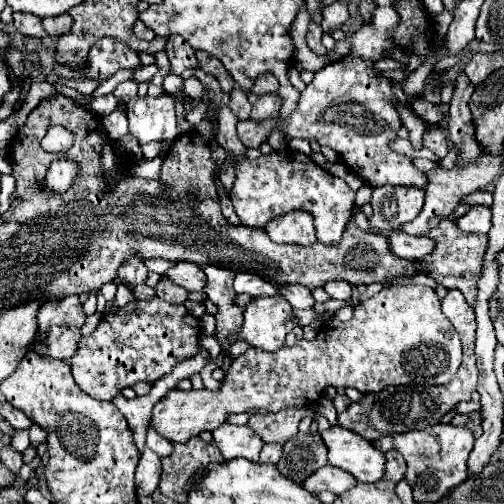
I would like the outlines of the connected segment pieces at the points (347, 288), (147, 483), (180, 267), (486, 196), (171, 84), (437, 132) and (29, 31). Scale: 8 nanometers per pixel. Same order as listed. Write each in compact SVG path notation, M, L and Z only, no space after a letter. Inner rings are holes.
M326 282L324 290L334 300L350 300L352 286L348 282Z
M144 448L136 468L138 496L150 496L158 488L158 482L160 482L160 458L150 448Z
M178 262L174 268L166 272L166 276L178 286L186 288L188 292L204 292L206 288L206 276L202 268L192 262Z
M480 190L476 194L470 194L470 198L464 198L464 204L482 204L482 206L492 206L492 192L490 190Z
M171 73L165 78L162 87L164 89L164 92L168 94L182 91L184 88L183 79L181 76Z
M434 128L434 130L426 132L426 134L424 134L424 146L430 148L438 158L444 158L446 152L448 152L444 130L442 130L442 128Z
M14 12L13 23L22 34L26 36L34 36L34 38L44 38L46 32L42 28L42 22L38 16L28 14L28 12Z

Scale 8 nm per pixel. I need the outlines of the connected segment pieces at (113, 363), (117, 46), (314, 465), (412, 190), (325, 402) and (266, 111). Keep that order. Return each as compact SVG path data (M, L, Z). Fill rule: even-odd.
M132 300L116 314L104 314L96 332L78 342L76 354L70 358L76 384L98 400L112 400L122 388L136 382L156 382L172 372L172 368L192 358L200 346L200 320L194 318L184 304L168 304L164 300Z
M104 36L94 44L88 60L90 60L90 68L86 72L86 78L98 76L100 82L122 68L138 68L140 66L138 54L134 50L130 50L124 42L110 38L110 36Z
M298 432L284 444L282 458L276 468L294 482L302 484L310 474L314 474L320 466L328 464L328 450L324 450L324 442L320 442L318 432Z
M380 186L372 192L374 216L370 218L372 228L396 230L404 222L416 218L424 206L424 188L418 186Z
M326 396L320 398L320 402L318 402L318 406L316 406L316 412L322 414L322 416L326 416L332 426L336 424L336 410L334 410L334 404L332 404L332 400L328 400Z
M260 94L256 104L252 106L252 120L264 120L264 118L270 118L274 116L282 106L282 98L278 94Z

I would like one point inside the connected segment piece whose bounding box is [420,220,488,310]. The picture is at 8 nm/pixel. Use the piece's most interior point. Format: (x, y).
(455, 264)

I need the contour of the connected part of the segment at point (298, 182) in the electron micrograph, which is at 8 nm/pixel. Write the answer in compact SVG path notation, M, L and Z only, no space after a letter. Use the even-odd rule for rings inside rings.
M274 150L268 156L240 162L240 166L236 166L230 200L240 222L248 228L264 228L270 218L292 210L306 210L314 218L316 238L326 246L340 242L354 210L354 192L350 186L314 164L310 156L294 150Z

